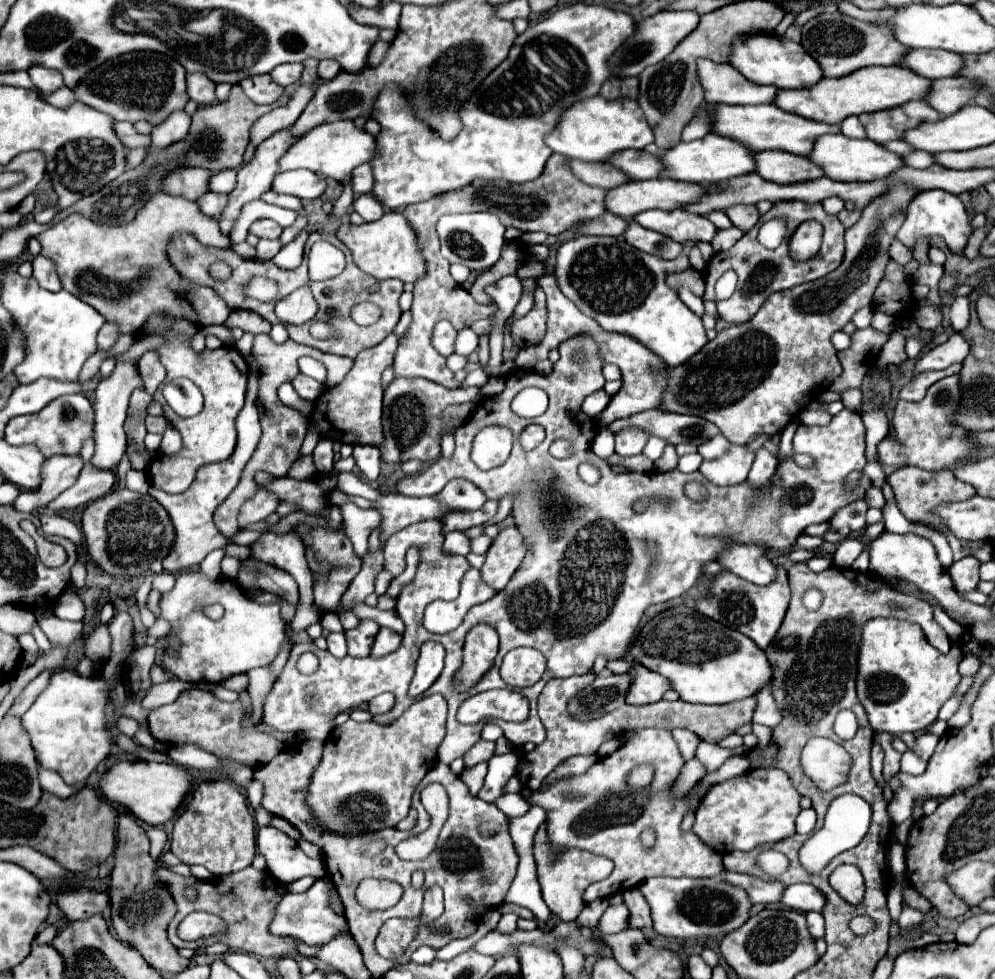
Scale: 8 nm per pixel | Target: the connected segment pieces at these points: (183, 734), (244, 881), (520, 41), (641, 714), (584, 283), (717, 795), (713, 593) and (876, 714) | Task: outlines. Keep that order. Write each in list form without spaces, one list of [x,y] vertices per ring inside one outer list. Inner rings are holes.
[[[196,689],[196,691],[182,691],[174,703],[154,709],[148,717],[148,729],[154,739],[158,739],[168,747],[178,743],[194,743],[218,757],[226,757],[250,767],[260,767],[272,761],[272,757],[276,757],[276,753],[282,751],[282,743],[272,735],[260,731],[256,725],[244,727],[242,723],[246,715],[248,711],[242,705],[242,701],[226,703],[212,697],[212,693],[208,691]]]
[[[250,865],[248,869],[228,873],[228,875],[220,875],[220,877],[216,877],[214,883],[210,883],[210,881],[200,881],[200,879],[196,879],[192,875],[182,877],[182,875],[176,875],[176,873],[168,871],[166,867],[160,867],[156,871],[156,879],[162,881],[168,887],[168,891],[172,893],[172,897],[176,901],[176,907],[178,907],[178,911],[176,911],[176,915],[174,915],[174,919],[172,919],[167,929],[168,939],[177,949],[197,949],[196,942],[187,942],[178,937],[177,928],[180,921],[188,913],[192,913],[192,911],[208,911],[208,913],[214,913],[214,915],[222,917],[228,923],[228,933],[220,935],[220,943],[226,943],[232,951],[246,951],[246,953],[254,953],[254,955],[260,955],[260,957],[286,957],[286,955],[296,953],[298,939],[272,935],[268,931],[268,927],[270,927],[272,919],[274,919],[278,901],[284,895],[288,895],[288,884],[276,881],[268,869],[259,871]],[[192,879],[196,879],[196,889],[198,889],[196,903],[190,903],[182,895],[182,889],[186,885],[194,883]]]
[[[574,3],[570,7],[562,7],[554,11],[544,21],[530,25],[518,39],[514,41],[510,55],[504,63],[496,67],[492,75],[476,89],[472,99],[460,111],[460,119],[464,129],[454,141],[442,141],[424,121],[420,121],[412,109],[406,105],[404,95],[396,87],[386,87],[376,101],[376,121],[382,125],[382,131],[376,137],[378,155],[370,161],[376,177],[374,197],[390,207],[406,207],[412,203],[428,201],[446,191],[454,191],[470,185],[474,179],[486,181],[508,181],[508,183],[526,183],[540,177],[544,165],[552,151],[544,143],[546,133],[550,133],[564,109],[572,107],[576,101],[598,95],[604,81],[612,77],[612,69],[608,69],[608,57],[636,31],[636,21],[632,15],[624,11],[614,11],[604,5],[586,5]]]
[[[587,673],[566,677],[566,679],[550,679],[546,683],[546,687],[542,689],[542,693],[538,697],[538,713],[540,713],[540,719],[546,727],[548,737],[534,751],[526,753],[518,763],[516,775],[524,787],[536,791],[542,785],[542,781],[548,777],[548,773],[552,773],[554,767],[560,765],[564,759],[568,759],[572,755],[594,755],[604,741],[620,735],[624,729],[638,731],[644,727],[658,727],[658,729],[682,727],[682,729],[690,729],[690,731],[698,733],[708,743],[718,743],[724,737],[732,735],[738,727],[750,723],[754,709],[756,709],[754,697],[748,697],[748,699],[736,701],[736,703],[728,703],[728,705],[694,705],[694,703],[686,703],[686,701],[658,701],[658,703],[642,705],[642,707],[622,705],[620,709],[616,709],[616,711],[612,711],[600,719],[576,721],[568,713],[568,701],[577,692],[592,684],[595,678],[594,673]],[[544,691],[548,691],[548,693],[544,693]]]
[[[578,237],[558,249],[554,274],[566,297],[582,313],[596,319],[604,331],[626,333],[660,355],[670,367],[676,367],[690,361],[708,343],[702,319],[666,285],[668,273],[688,267],[688,255],[664,261],[616,237]]]
[[[752,769],[746,775],[714,785],[706,793],[696,811],[692,833],[698,835],[700,841],[710,849],[716,849],[716,853],[722,855],[736,851],[738,847],[742,851],[752,851],[758,845],[778,843],[790,837],[788,833],[796,833],[800,799],[802,795],[794,789],[788,773],[784,773],[782,769]]]
[[[778,567],[778,571],[780,573],[778,573],[776,581],[770,583],[768,587],[752,585],[752,583],[736,577],[734,573],[722,571],[716,575],[716,581],[708,589],[708,593],[696,601],[696,611],[700,611],[702,615],[706,615],[706,617],[730,627],[730,629],[744,633],[756,645],[760,645],[760,649],[766,649],[774,641],[774,637],[782,625],[782,619],[786,615],[788,601],[790,601],[790,587],[788,587],[786,569]]]
[[[878,617],[878,619],[868,621],[862,631],[856,687],[858,687],[858,699],[868,713],[868,721],[870,721],[872,729],[888,731],[892,735],[900,735],[904,731],[914,733],[914,731],[928,729],[936,721],[938,711],[944,705],[944,701],[948,701],[954,695],[954,691],[962,679],[962,675],[958,673],[958,665],[962,659],[964,659],[964,653],[959,645],[953,645],[951,650],[944,655],[926,641],[926,637],[918,625],[912,625],[912,623],[906,623],[900,619],[892,619],[892,617],[890,619]]]

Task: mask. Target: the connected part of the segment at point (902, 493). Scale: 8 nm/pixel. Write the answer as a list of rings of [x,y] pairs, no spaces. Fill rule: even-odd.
[[[902,467],[902,469],[896,469],[888,477],[888,483],[894,489],[896,503],[898,503],[900,511],[916,511],[916,523],[930,525],[932,529],[938,529],[940,533],[948,533],[948,529],[944,529],[944,523],[938,517],[932,517],[930,509],[936,507],[940,501],[964,501],[976,494],[974,487],[973,489],[966,487],[966,484],[959,481],[951,470],[930,473],[930,471],[922,471],[917,467]]]

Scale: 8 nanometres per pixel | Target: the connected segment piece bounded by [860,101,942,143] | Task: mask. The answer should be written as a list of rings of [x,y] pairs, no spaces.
[[[910,101],[900,109],[888,109],[880,113],[866,113],[860,123],[866,129],[866,137],[876,143],[902,139],[908,129],[922,125],[924,121],[940,121],[942,115],[924,101]]]

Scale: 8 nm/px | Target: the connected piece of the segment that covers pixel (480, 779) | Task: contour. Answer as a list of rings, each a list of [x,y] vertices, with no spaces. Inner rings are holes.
[[[487,762],[477,764],[472,768],[466,768],[462,774],[461,779],[466,783],[470,794],[477,797],[480,789],[483,786],[484,778],[487,774]]]

